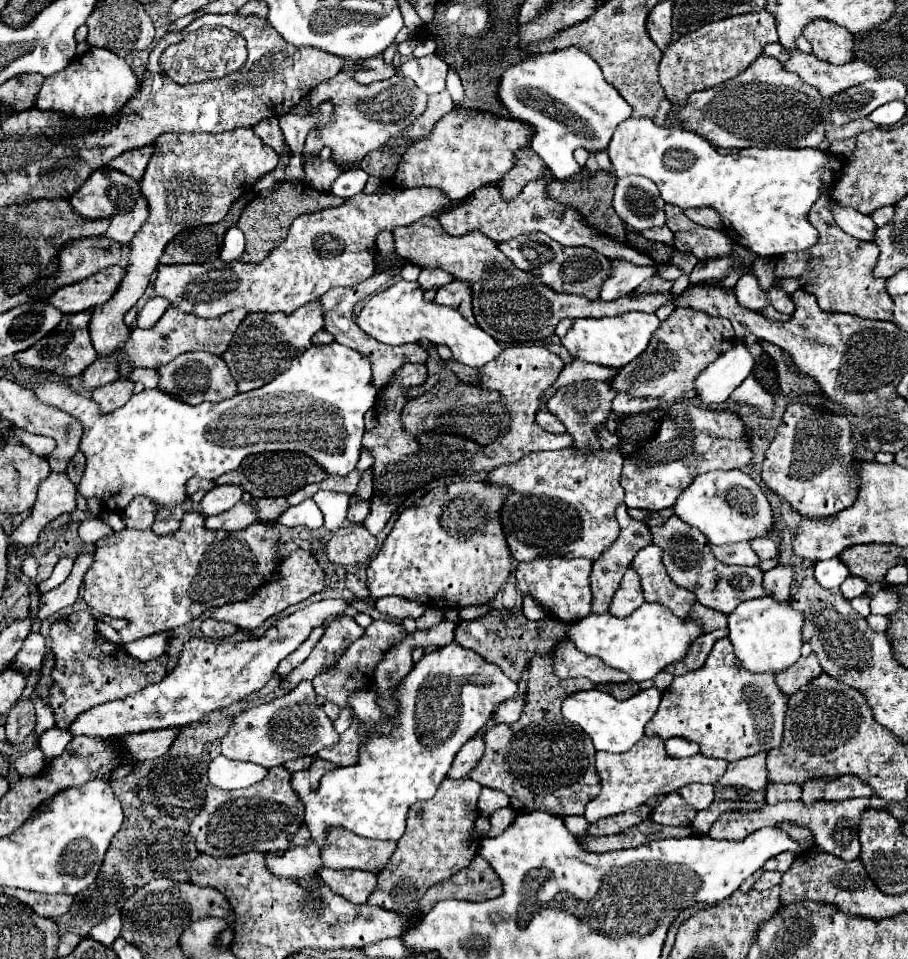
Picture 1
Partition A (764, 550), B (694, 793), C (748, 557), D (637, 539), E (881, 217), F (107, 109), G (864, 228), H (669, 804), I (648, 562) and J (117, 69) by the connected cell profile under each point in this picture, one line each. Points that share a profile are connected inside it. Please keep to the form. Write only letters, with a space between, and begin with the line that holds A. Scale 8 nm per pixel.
A
B
C
D
E
F J
G
H
I

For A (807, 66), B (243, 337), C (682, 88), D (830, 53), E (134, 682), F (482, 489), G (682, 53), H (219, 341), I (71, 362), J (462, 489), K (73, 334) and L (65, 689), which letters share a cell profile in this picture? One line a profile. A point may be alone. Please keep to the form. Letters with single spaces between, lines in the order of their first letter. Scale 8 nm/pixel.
A
B
C G
D
E L
F J
H
I K

